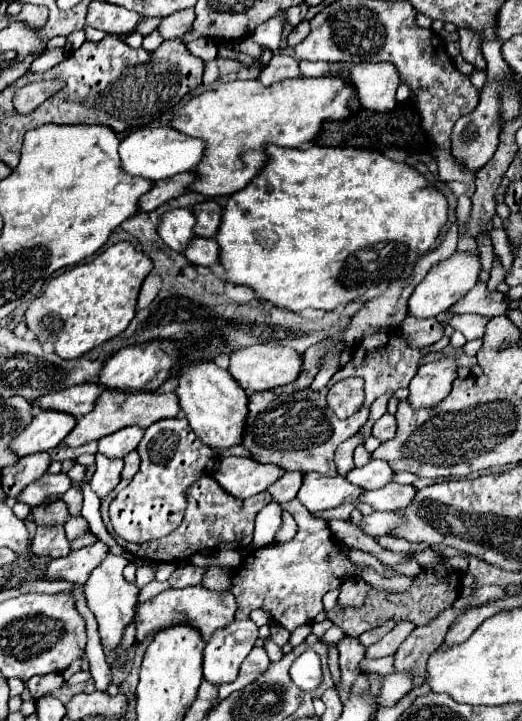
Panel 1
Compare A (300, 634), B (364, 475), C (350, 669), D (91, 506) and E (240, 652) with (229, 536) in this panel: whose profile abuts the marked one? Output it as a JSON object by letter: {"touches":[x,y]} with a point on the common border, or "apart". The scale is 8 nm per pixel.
{"A":"apart","B":"apart","C":"apart","D":{"touches":[126,550]},"E":"apart"}

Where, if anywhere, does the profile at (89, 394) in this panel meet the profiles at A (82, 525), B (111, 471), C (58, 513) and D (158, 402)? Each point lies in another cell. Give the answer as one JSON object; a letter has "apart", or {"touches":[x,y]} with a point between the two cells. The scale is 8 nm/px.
{"A":"apart","B":"apart","C":"apart","D":{"touches":[94,405]}}

